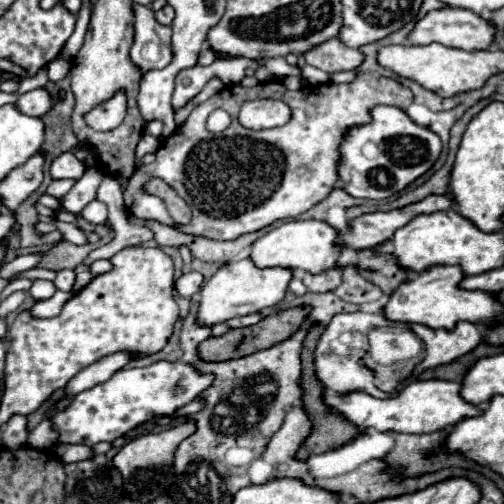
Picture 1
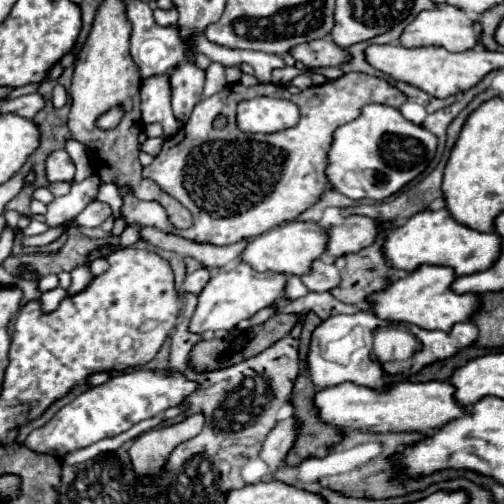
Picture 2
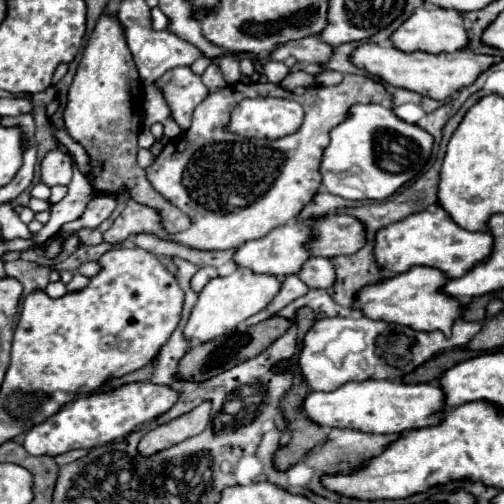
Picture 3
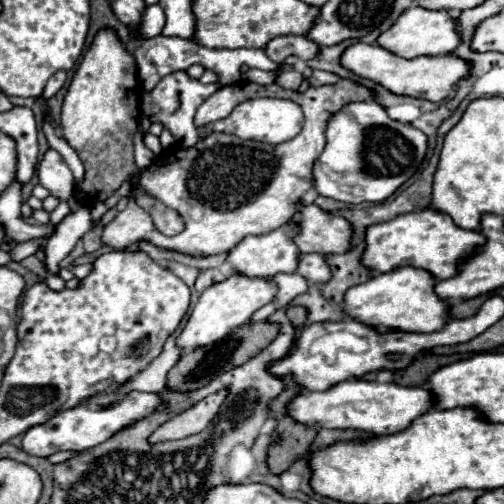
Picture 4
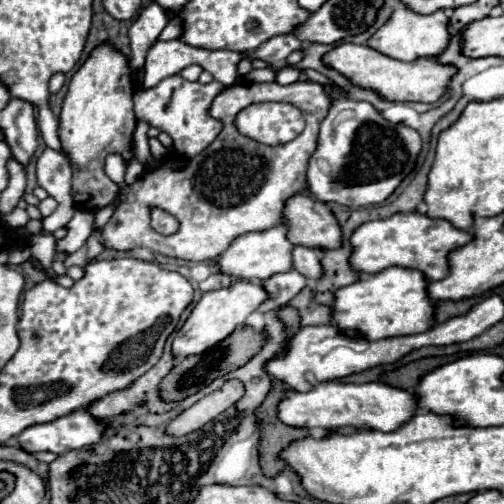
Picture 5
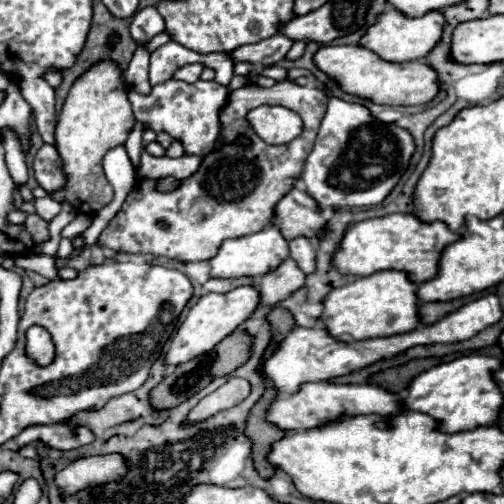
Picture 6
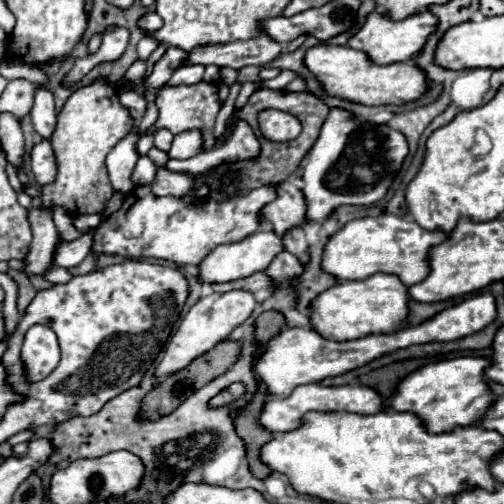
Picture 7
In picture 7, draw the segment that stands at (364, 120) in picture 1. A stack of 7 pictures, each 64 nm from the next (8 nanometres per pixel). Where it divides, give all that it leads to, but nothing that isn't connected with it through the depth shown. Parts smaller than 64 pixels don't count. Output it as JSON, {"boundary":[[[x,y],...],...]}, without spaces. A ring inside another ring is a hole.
{"boundary":[[[260,88],[252,92],[242,108],[232,112],[232,122],[240,120],[250,124],[262,144],[258,158],[224,162],[204,172],[200,182],[208,186],[208,194],[196,202],[176,196],[154,196],[150,184],[136,186],[130,196],[126,196],[120,210],[110,214],[108,220],[96,228],[92,250],[132,258],[162,258],[174,264],[200,264],[216,246],[254,234],[262,220],[262,208],[276,200],[276,186],[300,168],[304,156],[316,142],[320,124],[324,122],[324,102],[308,90],[284,92],[282,88]],[[264,108],[292,112],[302,122],[302,134],[288,144],[266,140],[256,122],[256,114]]]}

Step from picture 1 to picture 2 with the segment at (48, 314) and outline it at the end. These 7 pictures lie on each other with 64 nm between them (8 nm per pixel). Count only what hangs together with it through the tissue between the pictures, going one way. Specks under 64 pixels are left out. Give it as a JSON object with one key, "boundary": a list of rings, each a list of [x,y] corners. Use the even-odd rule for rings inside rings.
{"boundary":[[[56,288],[56,290],[52,290],[52,292],[44,292],[42,296],[40,296],[40,308],[42,308],[42,312],[44,314],[50,314],[50,312],[54,312],[58,306],[60,306],[60,302],[64,300],[64,298],[68,298],[70,294],[66,292],[66,290],[62,290],[62,288]]]}

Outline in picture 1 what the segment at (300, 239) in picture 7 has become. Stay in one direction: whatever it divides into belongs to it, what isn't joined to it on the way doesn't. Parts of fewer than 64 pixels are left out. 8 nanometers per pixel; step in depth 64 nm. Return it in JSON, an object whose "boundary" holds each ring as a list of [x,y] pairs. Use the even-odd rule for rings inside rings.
{"boundary":[[[328,270],[328,272],[322,272],[322,274],[304,272],[302,282],[306,284],[306,288],[310,292],[330,292],[330,290],[336,290],[340,286],[342,274],[340,274],[340,270]]]}

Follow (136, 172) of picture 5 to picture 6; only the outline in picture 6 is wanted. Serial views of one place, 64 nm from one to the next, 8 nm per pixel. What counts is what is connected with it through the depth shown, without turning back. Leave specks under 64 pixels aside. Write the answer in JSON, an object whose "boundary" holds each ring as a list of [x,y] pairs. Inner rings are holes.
{"boundary":[[[136,124],[136,128],[130,132],[128,140],[126,140],[126,152],[134,164],[134,170],[138,172],[140,168],[140,154],[142,154],[142,130],[144,130],[144,124]]]}

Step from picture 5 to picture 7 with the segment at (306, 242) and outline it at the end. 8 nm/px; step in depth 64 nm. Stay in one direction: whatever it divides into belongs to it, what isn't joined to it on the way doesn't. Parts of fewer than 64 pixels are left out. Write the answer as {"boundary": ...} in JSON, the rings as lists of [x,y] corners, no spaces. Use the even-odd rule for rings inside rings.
{"boundary":[[[282,182],[278,184],[278,198],[270,204],[264,206],[262,218],[272,224],[272,230],[278,236],[284,236],[292,228],[300,228],[308,224],[306,210],[308,202],[292,182]]]}

